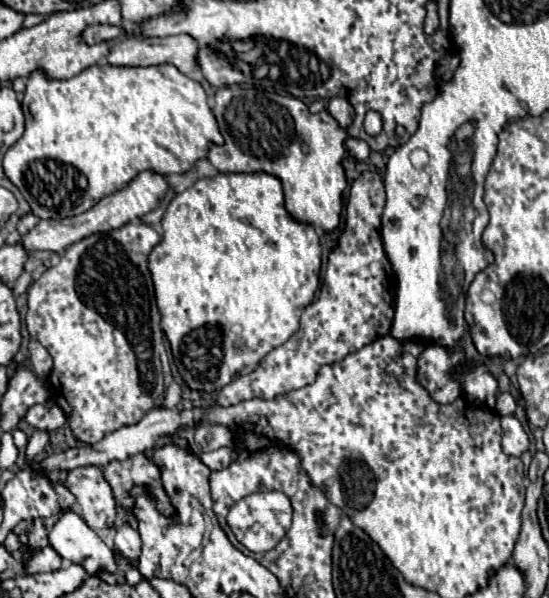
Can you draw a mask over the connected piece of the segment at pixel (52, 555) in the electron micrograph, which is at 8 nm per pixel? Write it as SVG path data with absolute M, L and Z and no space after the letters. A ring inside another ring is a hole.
M20 535L20 543L22 543L24 551L28 553L26 555L26 561L24 561L26 575L44 573L44 571L56 571L56 569L62 567L62 557L52 547L44 547L44 549L32 551L26 535Z

